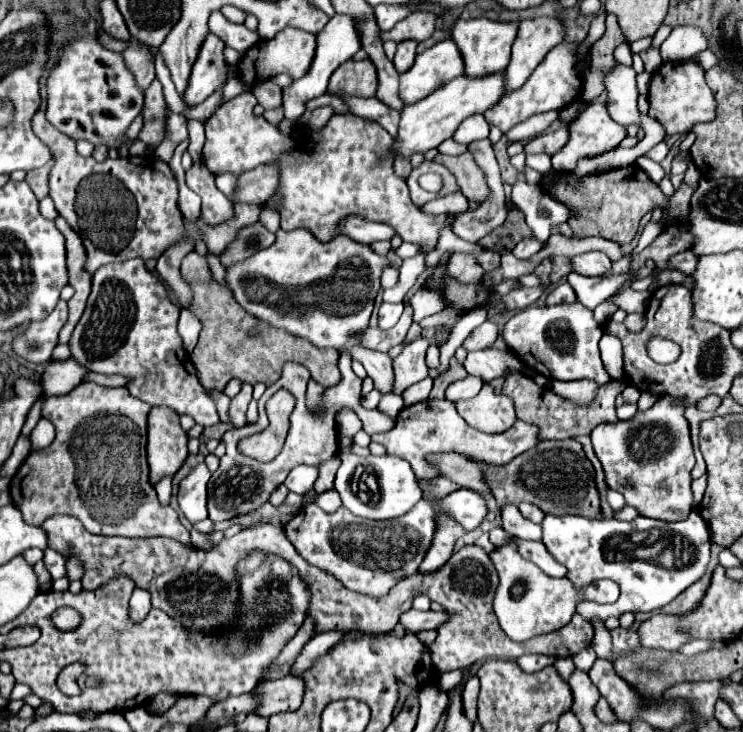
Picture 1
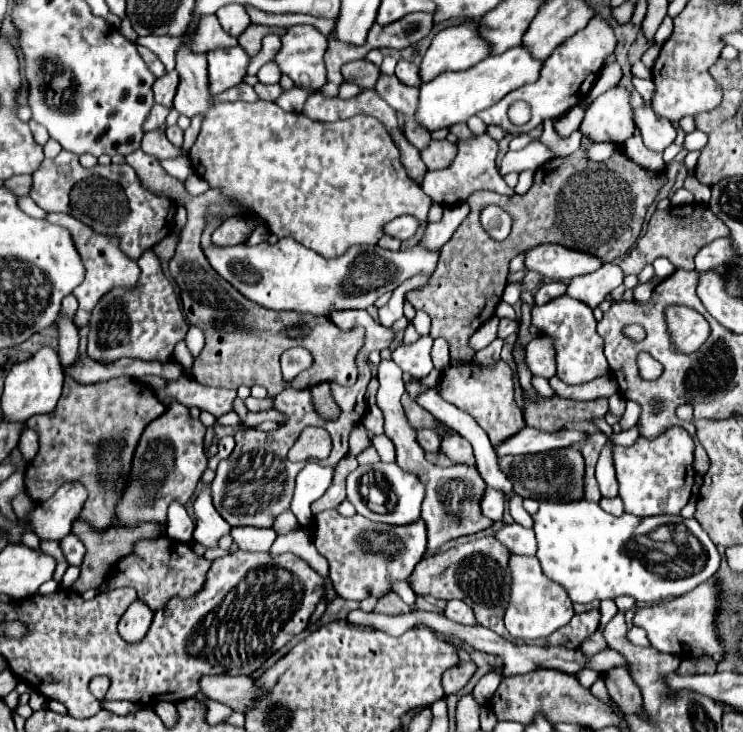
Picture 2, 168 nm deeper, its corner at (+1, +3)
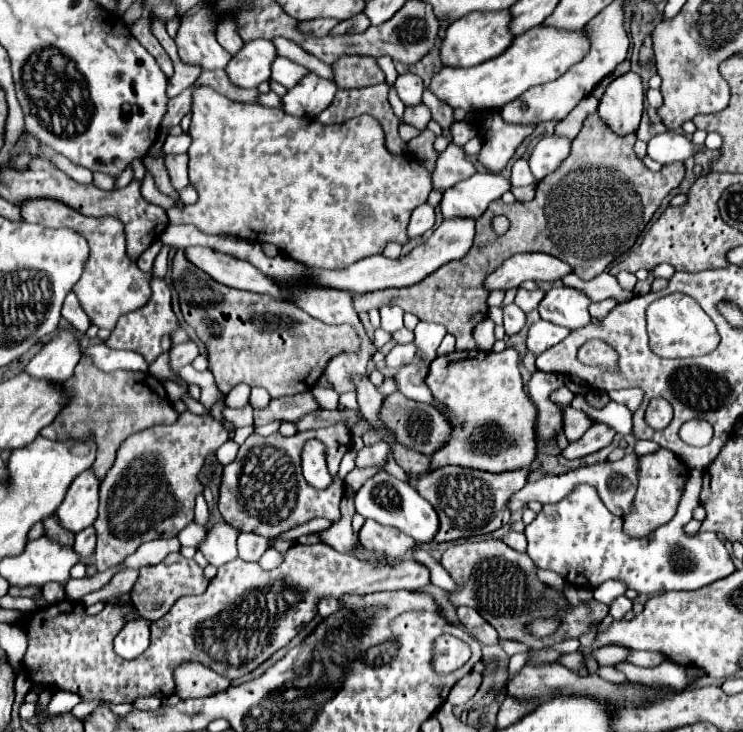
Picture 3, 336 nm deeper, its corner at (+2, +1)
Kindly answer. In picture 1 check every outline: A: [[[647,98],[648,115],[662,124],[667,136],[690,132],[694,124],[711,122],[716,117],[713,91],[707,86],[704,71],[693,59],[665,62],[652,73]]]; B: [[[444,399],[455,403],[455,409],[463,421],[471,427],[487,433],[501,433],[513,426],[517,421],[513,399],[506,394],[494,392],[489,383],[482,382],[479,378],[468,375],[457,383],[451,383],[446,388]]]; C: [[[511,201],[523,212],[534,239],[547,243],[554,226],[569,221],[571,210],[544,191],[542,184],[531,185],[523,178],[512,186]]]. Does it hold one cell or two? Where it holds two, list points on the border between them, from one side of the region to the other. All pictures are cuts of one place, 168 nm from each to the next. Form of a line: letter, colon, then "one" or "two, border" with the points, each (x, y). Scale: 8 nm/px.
A: one
B: two, border (483, 382), (480, 389), (472, 397), (455, 403)
C: one

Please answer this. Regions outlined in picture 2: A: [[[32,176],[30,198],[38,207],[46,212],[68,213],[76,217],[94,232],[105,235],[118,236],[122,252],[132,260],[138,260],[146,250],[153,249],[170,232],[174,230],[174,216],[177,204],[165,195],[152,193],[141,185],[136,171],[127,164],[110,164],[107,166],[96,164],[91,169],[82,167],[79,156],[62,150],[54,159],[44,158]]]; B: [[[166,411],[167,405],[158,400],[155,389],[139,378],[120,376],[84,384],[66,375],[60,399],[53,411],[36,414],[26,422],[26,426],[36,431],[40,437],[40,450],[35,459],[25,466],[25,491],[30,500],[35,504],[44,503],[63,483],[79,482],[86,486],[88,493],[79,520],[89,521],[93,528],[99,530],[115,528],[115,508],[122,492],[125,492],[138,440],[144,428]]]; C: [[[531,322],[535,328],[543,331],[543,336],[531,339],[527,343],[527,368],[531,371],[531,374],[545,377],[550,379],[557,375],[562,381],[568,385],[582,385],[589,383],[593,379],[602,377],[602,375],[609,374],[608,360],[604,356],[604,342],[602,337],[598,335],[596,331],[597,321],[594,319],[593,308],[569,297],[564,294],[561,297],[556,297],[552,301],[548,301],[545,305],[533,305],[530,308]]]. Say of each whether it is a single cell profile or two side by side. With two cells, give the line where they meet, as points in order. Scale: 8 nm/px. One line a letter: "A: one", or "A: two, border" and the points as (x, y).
A: one
B: one
C: two, border (543, 336), (548, 336), (554, 343), (557, 374)

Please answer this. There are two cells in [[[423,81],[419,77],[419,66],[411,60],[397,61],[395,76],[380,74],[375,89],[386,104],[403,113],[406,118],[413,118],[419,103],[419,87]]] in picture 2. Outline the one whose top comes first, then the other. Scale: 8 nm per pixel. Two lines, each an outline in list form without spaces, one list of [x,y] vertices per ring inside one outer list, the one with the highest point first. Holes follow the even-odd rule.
[[[402,58],[397,61],[395,77],[398,77],[398,80],[404,85],[410,87],[419,88],[423,83],[419,77],[419,66],[411,60],[403,60]]]
[[[380,74],[375,89],[392,109],[413,118],[419,103],[419,88],[404,85],[398,77]]]

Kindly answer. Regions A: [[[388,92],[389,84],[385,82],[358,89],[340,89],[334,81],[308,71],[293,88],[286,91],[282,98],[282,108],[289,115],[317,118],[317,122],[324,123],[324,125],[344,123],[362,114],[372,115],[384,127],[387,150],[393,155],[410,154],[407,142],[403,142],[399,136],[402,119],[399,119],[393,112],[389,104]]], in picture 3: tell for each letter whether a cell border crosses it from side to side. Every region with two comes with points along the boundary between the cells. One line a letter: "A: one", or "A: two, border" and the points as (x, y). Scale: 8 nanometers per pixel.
A: two, border (338, 88), (330, 102), (316, 117)

